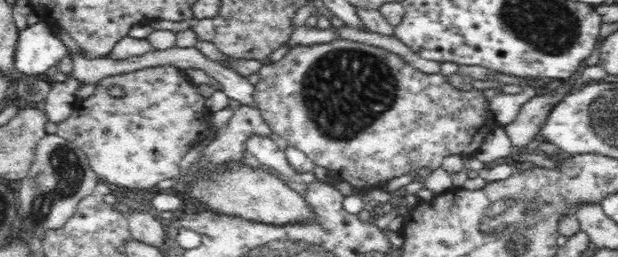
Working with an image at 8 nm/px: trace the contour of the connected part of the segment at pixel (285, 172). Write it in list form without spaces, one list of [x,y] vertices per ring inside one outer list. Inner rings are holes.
[[[252,133],[246,139],[245,148],[264,165],[268,165],[286,182],[296,182],[298,174],[289,167],[284,152],[272,138]]]

